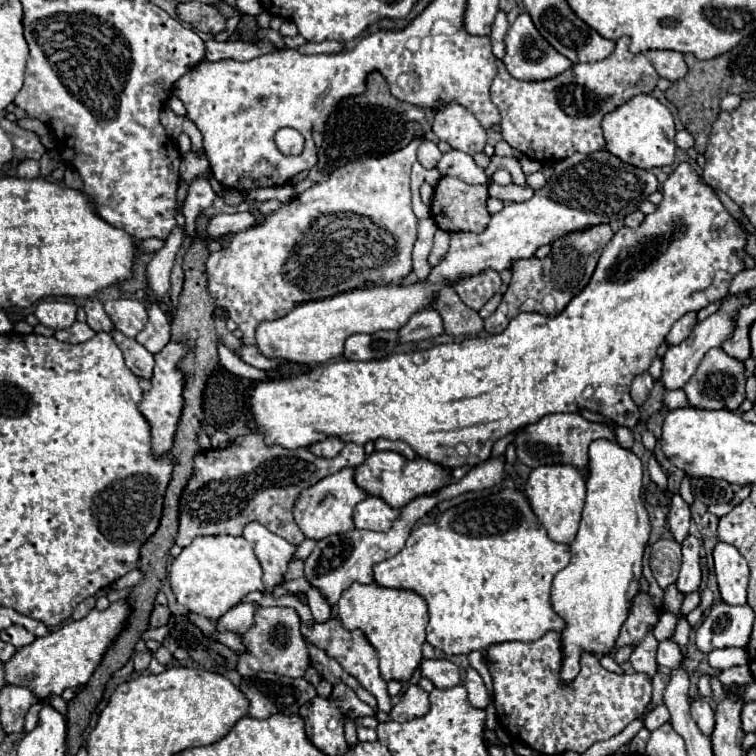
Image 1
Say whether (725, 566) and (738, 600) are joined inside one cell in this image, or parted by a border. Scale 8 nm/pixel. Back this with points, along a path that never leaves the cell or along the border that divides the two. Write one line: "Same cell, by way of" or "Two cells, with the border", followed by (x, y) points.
Same cell, by way of (730, 594), (736, 600)

